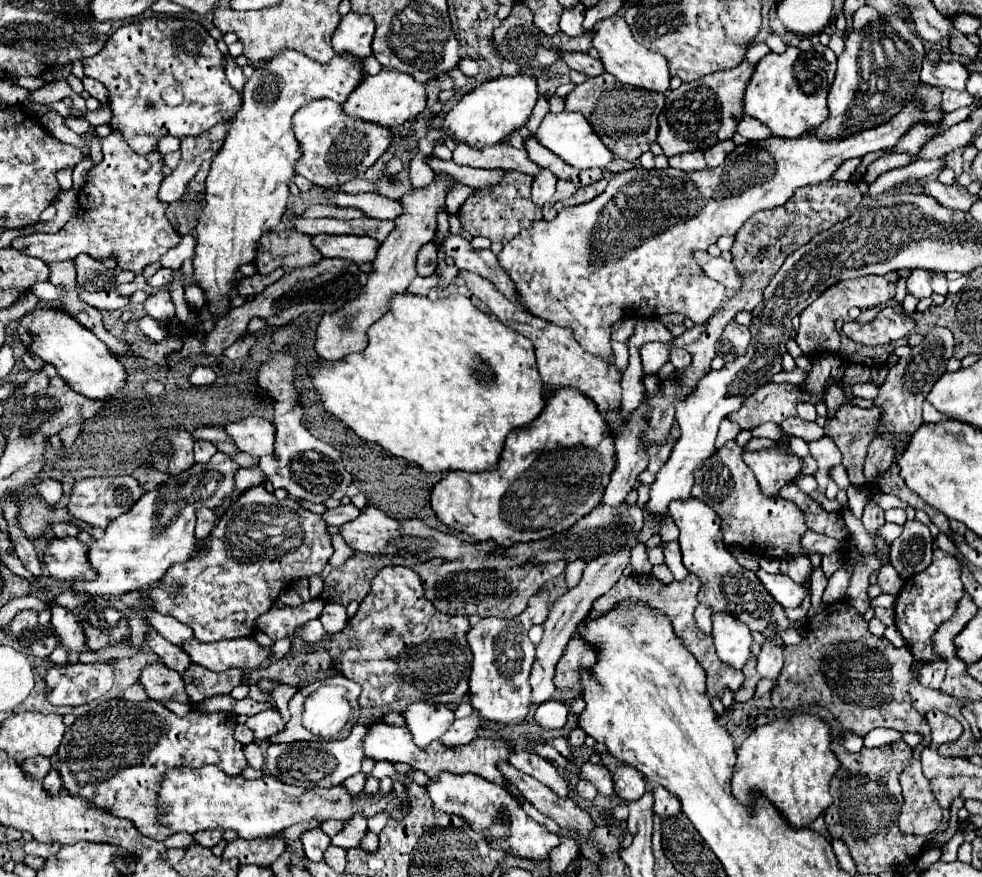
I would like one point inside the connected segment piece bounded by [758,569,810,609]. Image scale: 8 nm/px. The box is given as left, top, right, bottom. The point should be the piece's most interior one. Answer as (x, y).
(784, 590)

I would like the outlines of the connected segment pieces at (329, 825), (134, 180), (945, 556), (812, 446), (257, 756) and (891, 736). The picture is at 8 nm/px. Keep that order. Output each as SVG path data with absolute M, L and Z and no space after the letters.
M328 819L326 823L322 823L322 831L324 831L324 833L328 833L330 837L334 837L336 833L340 833L340 831L342 831L342 829L346 827L346 823L348 823L346 819L344 819L344 821L336 821L336 819Z
M118 131L100 137L100 145L104 157L88 171L86 183L78 195L78 213L58 233L18 237L12 241L12 247L44 263L76 259L80 253L102 261L112 257L122 271L142 275L148 263L158 261L170 247L180 243L180 235L166 219L168 203L158 199L158 189L164 179L162 153L150 151L150 155L134 155Z
M934 549L930 567L924 569L922 573L910 577L904 583L904 589L898 593L896 609L894 609L896 627L902 633L914 659L918 659L922 665L940 659L932 649L932 635L946 619L950 619L954 615L962 595L964 595L964 587L960 581L960 563L954 559L954 555L950 555L942 549Z
M823 436L817 441L808 443L811 456L817 461L818 470L815 475L818 487L821 492L825 492L828 485L827 472L832 464L842 462L842 454L835 443L827 436Z
M256 743L246 745L244 747L244 755L246 755L246 759L248 759L252 769L262 769L264 767L264 755L262 755L262 751L260 751L260 747Z
M874 729L870 731L866 737L864 737L864 747L884 747L884 745L890 745L894 741L902 739L902 733L900 731L894 731L894 729Z

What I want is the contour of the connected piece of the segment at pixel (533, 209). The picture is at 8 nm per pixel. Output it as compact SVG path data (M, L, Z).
M508 171L498 185L478 189L478 193L468 197L458 211L462 229L468 231L472 237L482 235L482 237L488 237L490 241L498 241L502 245L508 243L510 239L514 239L522 229L530 227L536 219L542 219L542 211L530 199L532 181L534 181L532 175Z

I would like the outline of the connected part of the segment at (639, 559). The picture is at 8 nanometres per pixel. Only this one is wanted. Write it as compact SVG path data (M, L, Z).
M638 543L638 547L632 549L630 565L632 565L632 569L634 569L636 573L644 573L644 575L650 573L652 565L650 565L650 561L648 561L648 555L646 555L646 547L644 547L644 543Z

